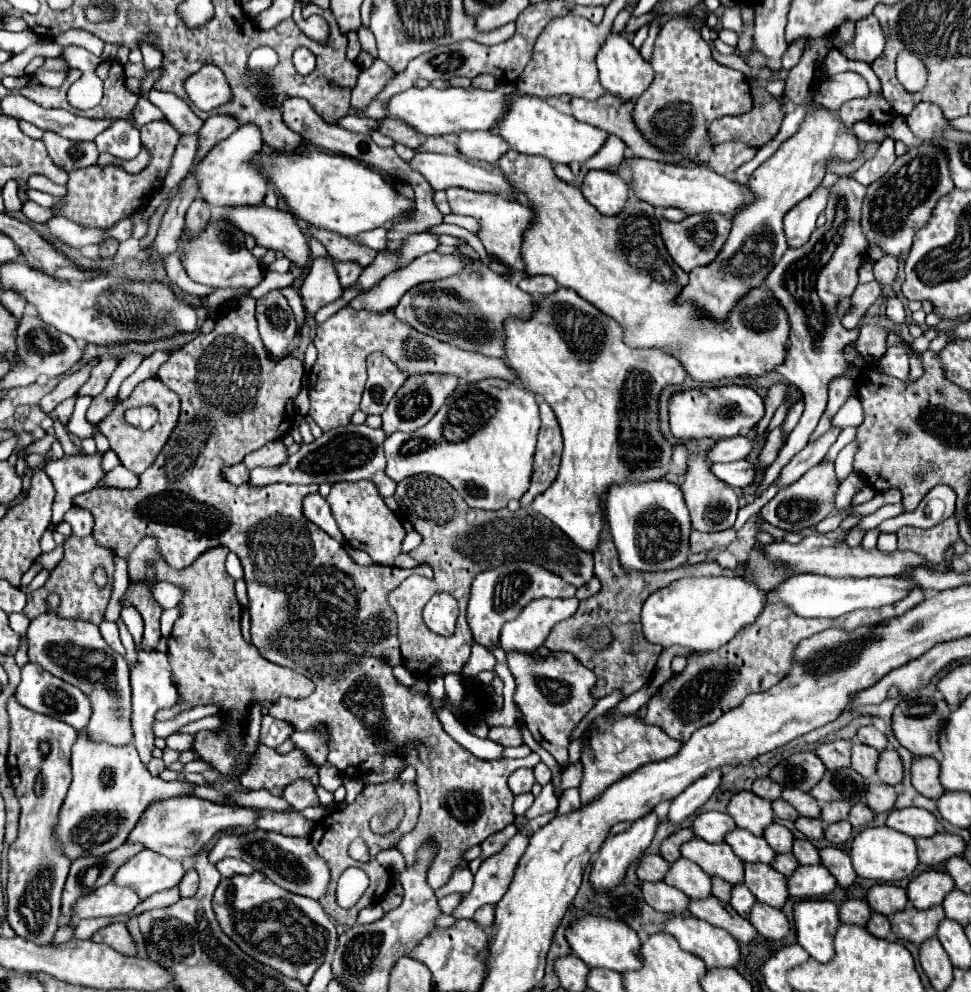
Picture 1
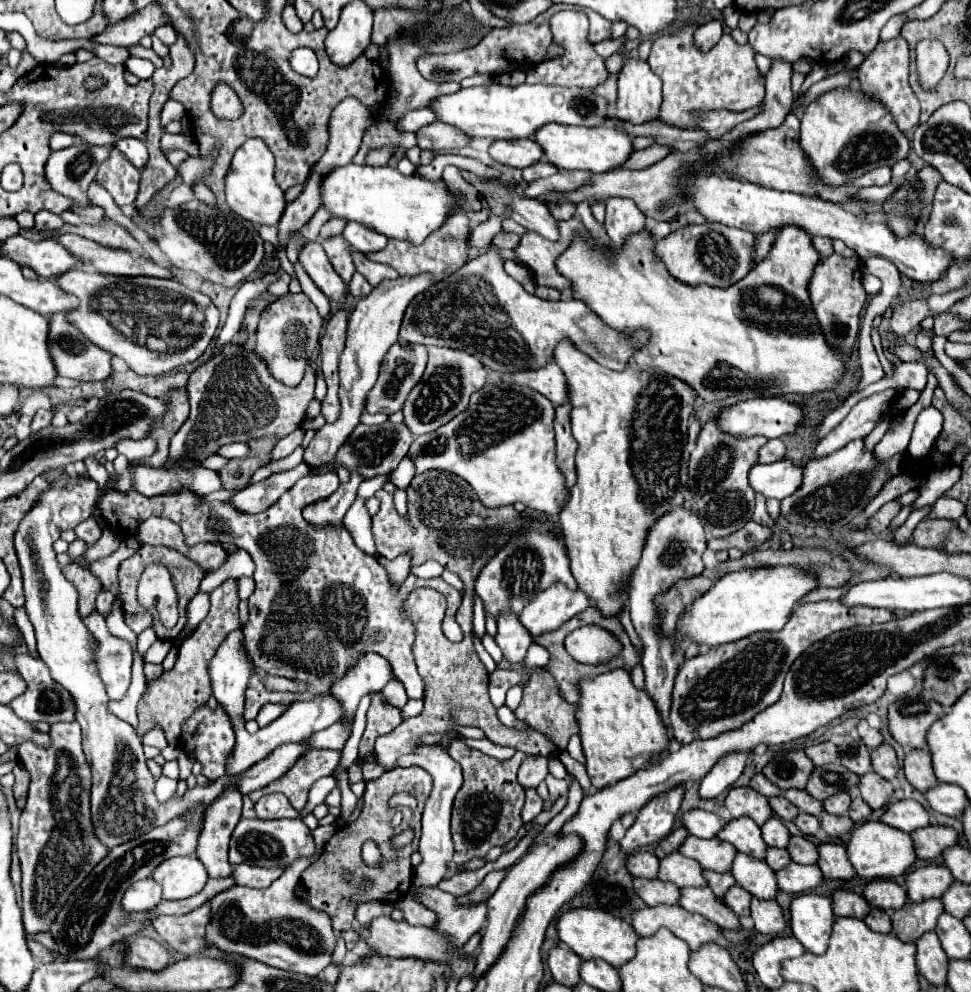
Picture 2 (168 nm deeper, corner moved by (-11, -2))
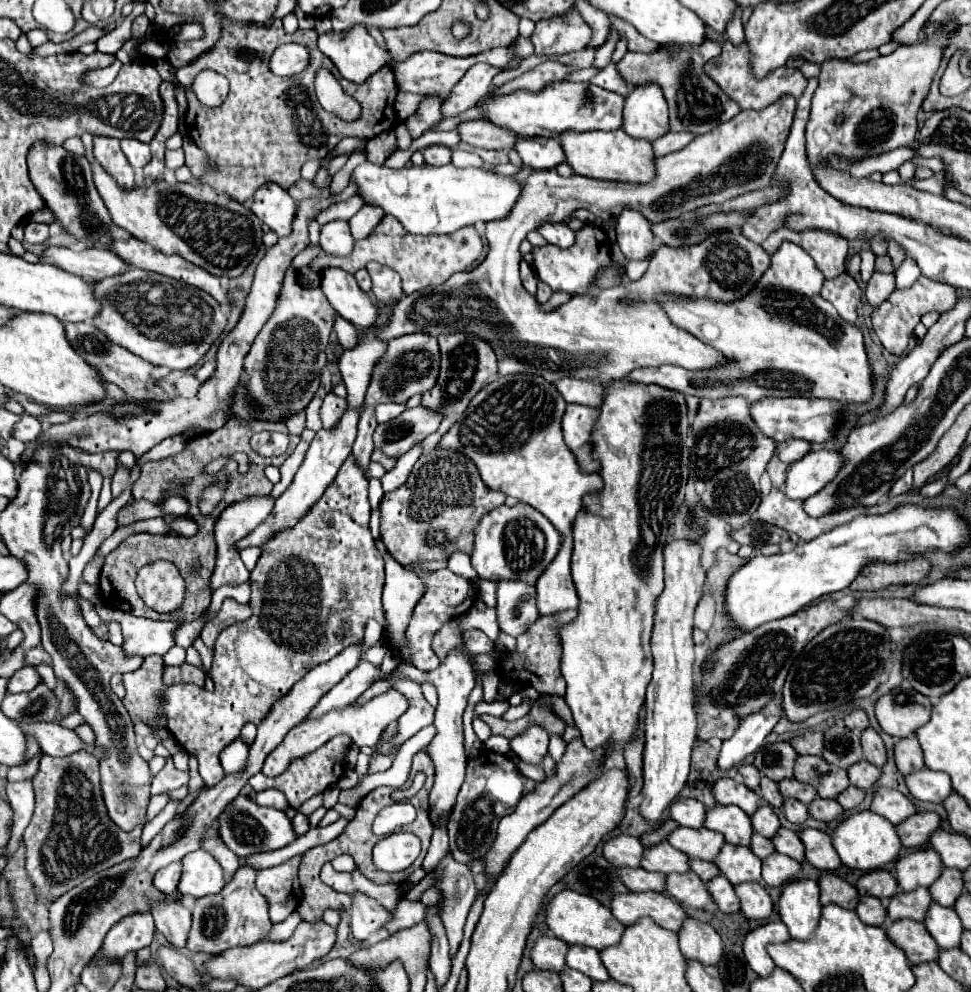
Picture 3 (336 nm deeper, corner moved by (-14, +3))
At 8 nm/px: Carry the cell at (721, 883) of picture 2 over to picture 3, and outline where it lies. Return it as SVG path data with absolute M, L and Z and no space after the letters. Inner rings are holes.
M690 859L690 869L702 879L702 881L710 881L714 879L718 873L718 867L710 861L702 861L702 859Z

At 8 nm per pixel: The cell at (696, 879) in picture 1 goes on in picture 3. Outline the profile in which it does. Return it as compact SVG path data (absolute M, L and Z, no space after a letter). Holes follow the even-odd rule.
M662 841L658 845L646 847L642 853L640 867L646 871L658 871L658 873L686 873L688 869L688 857L674 849L668 841Z

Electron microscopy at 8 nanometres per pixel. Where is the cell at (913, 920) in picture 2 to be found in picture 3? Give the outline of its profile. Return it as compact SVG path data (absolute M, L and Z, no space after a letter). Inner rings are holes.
M918 887L910 893L898 891L894 897L890 897L890 903L886 907L886 913L892 921L896 919L914 919L922 921L926 909L930 905L930 893L926 887Z

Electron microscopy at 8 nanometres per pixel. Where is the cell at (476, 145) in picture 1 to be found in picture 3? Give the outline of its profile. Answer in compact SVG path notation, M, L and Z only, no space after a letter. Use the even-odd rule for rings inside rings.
M520 137L516 143L516 151L522 157L522 163L532 169L552 169L566 161L564 149L558 139L546 137Z

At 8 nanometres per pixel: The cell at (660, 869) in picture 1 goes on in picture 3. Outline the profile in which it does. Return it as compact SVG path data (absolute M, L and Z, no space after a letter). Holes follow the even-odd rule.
M618 835L604 843L604 857L614 867L640 867L642 843L630 835Z

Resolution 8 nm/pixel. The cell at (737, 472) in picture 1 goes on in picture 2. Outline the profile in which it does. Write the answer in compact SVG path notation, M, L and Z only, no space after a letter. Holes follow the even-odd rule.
M789 460L755 464L747 474L747 480L755 492L775 500L791 496L799 488L801 478L803 478L801 466L793 466Z

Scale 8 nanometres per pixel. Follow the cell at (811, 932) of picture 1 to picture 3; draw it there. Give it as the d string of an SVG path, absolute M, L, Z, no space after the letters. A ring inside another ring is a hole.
M794 879L782 887L778 915L792 939L810 939L818 925L820 911L818 883L814 879Z

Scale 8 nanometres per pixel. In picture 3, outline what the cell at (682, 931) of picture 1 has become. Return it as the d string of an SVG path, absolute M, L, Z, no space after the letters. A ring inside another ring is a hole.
M656 891L614 895L610 901L610 911L624 925L638 921L638 917L650 917L656 925L670 931L680 929L682 921L688 917L676 901Z

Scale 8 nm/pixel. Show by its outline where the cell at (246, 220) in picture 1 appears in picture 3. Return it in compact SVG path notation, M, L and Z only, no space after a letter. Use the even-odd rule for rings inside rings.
M326 269L320 287L336 313L352 325L366 329L376 323L378 305L358 287L354 275L342 269Z

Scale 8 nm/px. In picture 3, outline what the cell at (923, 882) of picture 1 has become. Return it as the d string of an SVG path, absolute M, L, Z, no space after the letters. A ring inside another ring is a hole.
M924 847L898 859L894 869L902 891L912 891L918 887L930 887L944 867L938 853L934 853L930 847Z

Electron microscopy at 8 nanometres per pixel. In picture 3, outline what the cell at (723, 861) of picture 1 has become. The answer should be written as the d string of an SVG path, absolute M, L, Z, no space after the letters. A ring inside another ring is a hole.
M676 827L668 833L668 843L688 857L696 857L702 861L712 861L718 855L718 849L724 843L722 833L714 833L710 829L690 829L690 827Z

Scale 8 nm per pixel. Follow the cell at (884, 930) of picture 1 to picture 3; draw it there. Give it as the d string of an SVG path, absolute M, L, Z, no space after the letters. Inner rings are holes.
M862 895L858 899L856 913L858 913L860 921L864 921L866 925L878 925L880 927L886 919L886 909L882 907L882 901L876 897L870 897L870 895Z

